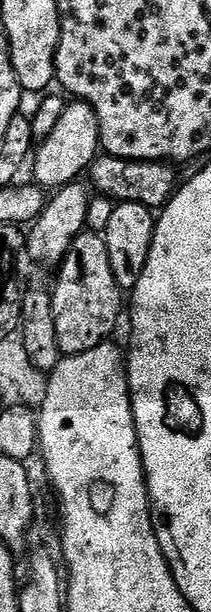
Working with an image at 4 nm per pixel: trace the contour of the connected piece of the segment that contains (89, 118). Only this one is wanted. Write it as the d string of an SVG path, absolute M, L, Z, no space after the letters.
M70 102L63 109L57 124L42 139L45 140L42 141L41 148L39 148L39 143L31 155L31 167L33 163L32 182L42 189L66 187L68 183L84 176L99 154L101 138L97 128L97 114L89 108L87 103Z

